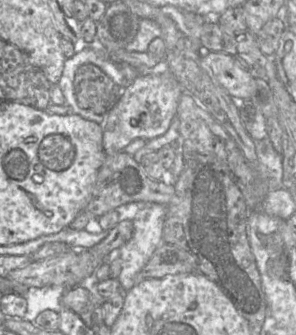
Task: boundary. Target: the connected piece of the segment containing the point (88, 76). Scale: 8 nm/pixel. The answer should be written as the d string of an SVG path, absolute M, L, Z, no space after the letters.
M84 64L76 71L74 91L80 107L99 115L108 113L123 94L123 88L94 64Z

